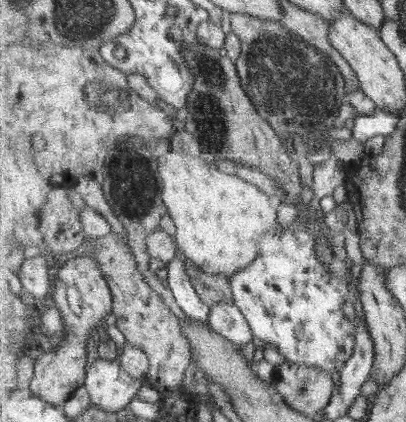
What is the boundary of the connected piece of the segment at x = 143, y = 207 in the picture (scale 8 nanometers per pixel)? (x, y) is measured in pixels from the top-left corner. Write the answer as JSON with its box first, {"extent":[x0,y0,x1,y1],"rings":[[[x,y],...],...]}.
{"extent":[104,135,190,323],"rings":[[[125,135],[120,138],[116,147],[112,148],[106,156],[104,171],[106,171],[106,183],[104,191],[106,191],[106,199],[118,219],[126,226],[128,230],[128,245],[131,246],[135,261],[150,285],[152,291],[156,291],[162,301],[166,303],[166,307],[180,319],[181,322],[187,323],[190,319],[184,315],[179,307],[175,304],[172,293],[168,288],[162,286],[162,281],[158,279],[158,275],[150,270],[151,256],[148,249],[148,235],[160,228],[159,221],[162,217],[169,213],[169,207],[163,200],[163,181],[160,171],[160,161],[152,155],[151,147],[146,143],[141,143],[134,136]]]}

